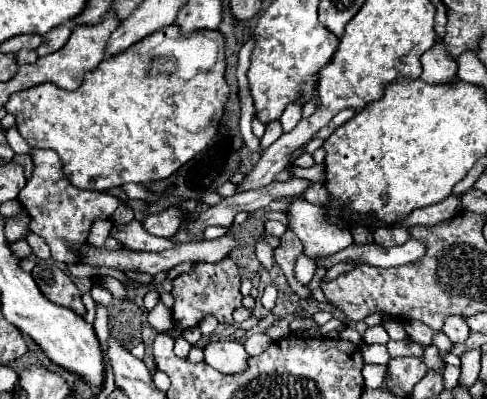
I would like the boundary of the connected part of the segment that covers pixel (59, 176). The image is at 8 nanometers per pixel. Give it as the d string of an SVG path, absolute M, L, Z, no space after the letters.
M34 148L32 160L34 160L34 174L18 196L32 218L30 228L34 234L46 240L54 260L62 264L78 264L80 262L78 250L84 246L92 222L98 218L108 220L120 206L120 200L108 192L90 192L72 186L66 174L62 172L62 162L58 154L54 154L52 150Z

